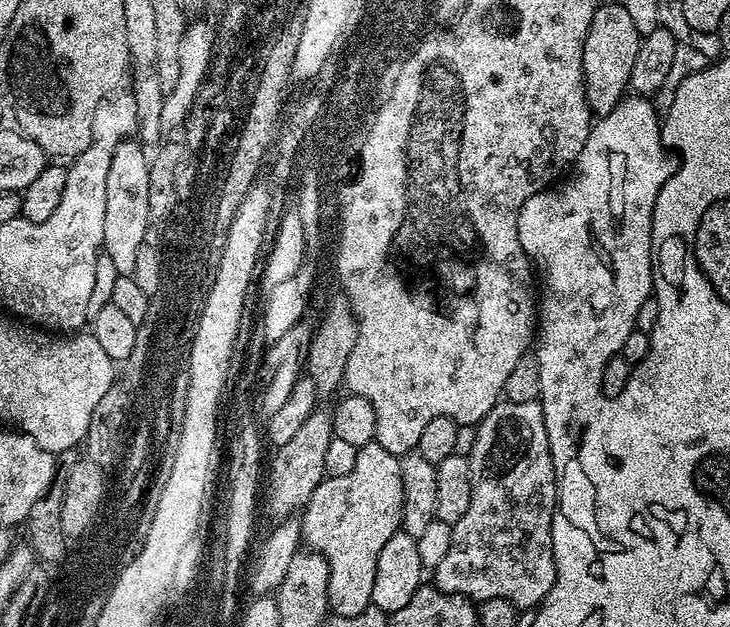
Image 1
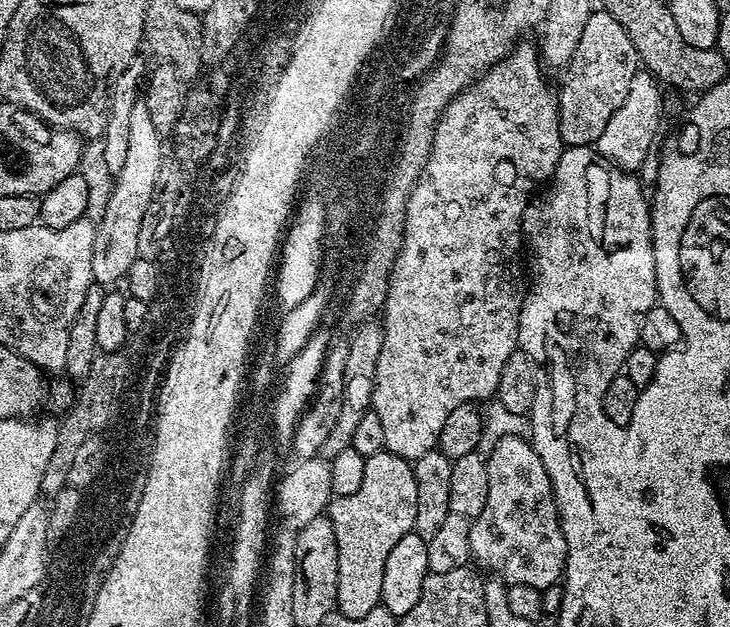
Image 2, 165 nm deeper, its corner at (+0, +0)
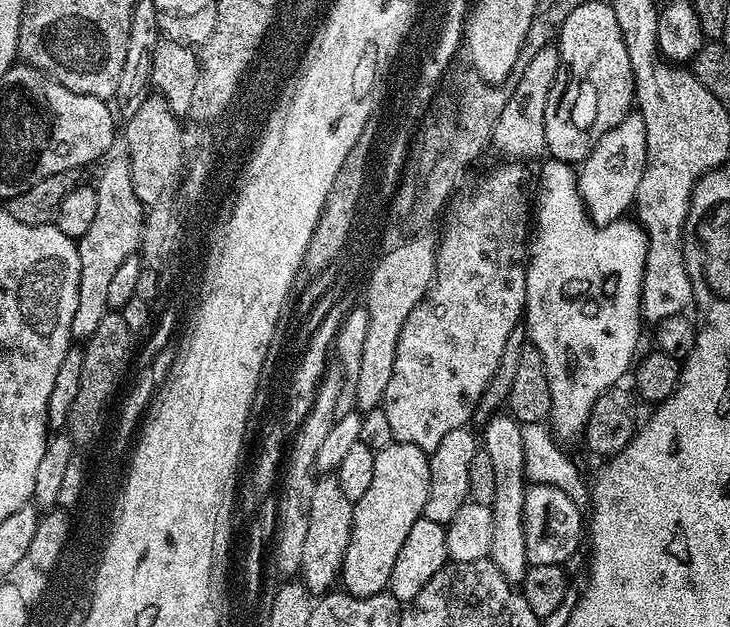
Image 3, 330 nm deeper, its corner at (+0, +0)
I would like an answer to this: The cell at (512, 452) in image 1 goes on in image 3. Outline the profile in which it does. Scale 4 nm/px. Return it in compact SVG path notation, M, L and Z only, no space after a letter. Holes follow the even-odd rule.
M532 482L524 493L524 533L526 550L532 564L567 565L567 560L580 544L580 531L586 524L580 521L581 505L576 504L567 494L550 484Z

